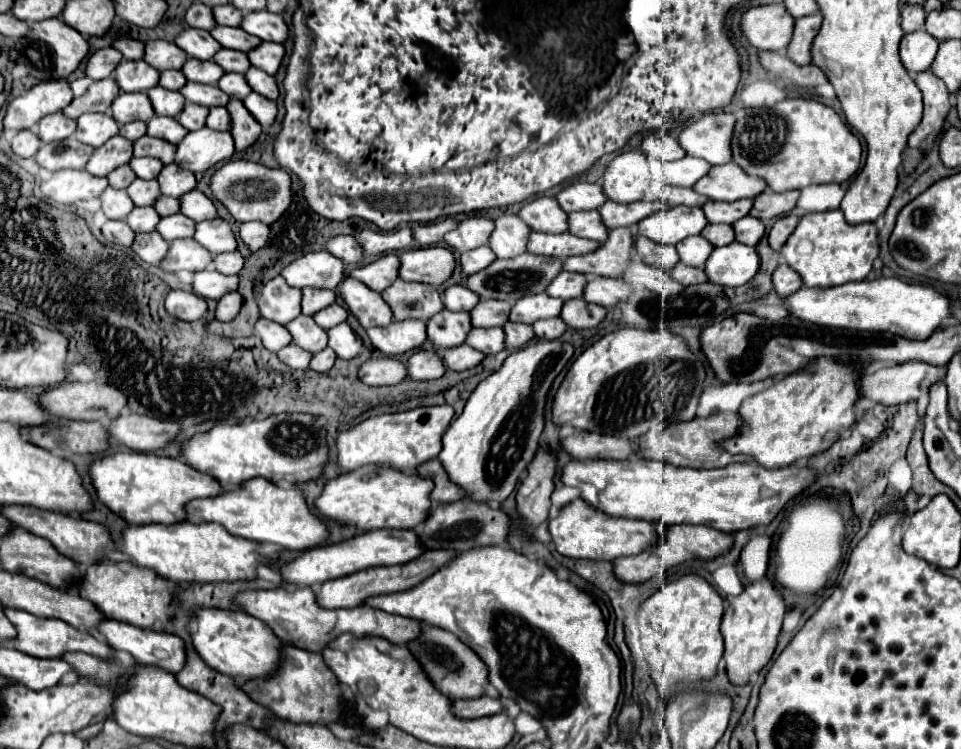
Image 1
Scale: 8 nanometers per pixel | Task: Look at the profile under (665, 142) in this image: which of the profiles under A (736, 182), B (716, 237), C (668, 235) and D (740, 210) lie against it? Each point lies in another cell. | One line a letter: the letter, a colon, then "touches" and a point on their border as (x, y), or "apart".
A: apart
B: apart
C: apart
D: apart

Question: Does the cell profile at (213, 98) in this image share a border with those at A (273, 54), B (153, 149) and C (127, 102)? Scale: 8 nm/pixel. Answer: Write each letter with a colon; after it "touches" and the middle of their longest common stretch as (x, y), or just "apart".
A: apart
B: apart
C: apart

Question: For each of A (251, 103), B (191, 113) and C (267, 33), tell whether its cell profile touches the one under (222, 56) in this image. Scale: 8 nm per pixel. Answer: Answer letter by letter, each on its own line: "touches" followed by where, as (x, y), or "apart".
A: apart
B: apart
C: apart

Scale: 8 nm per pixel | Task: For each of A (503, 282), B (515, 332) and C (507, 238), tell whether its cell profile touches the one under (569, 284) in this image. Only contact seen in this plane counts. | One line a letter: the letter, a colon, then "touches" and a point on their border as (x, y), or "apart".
A: touches (551, 280)
B: apart
C: apart

